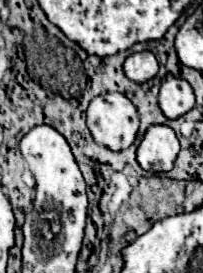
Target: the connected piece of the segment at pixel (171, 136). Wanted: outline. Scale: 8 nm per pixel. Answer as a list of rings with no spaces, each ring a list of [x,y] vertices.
[[[151,126],[137,148],[137,162],[151,174],[169,172],[179,154],[179,140],[169,126]]]

